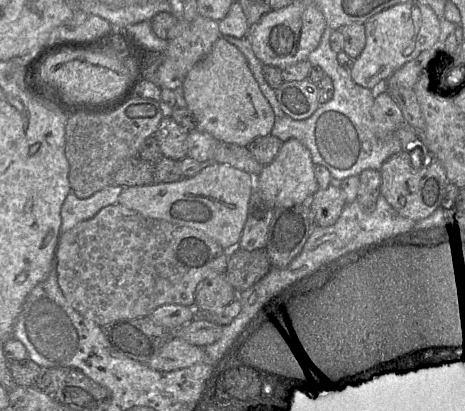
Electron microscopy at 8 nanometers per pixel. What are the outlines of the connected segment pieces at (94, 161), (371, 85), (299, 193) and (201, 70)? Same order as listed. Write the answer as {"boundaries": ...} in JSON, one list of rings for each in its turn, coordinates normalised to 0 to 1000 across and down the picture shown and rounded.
{"boundaries":[[[[295,236],[241,275],[176,270],[148,282],[140,311],[140,380],[148,394],[146,438],[155,467],[168,482],[183,484],[239,453],[247,416],[269,389],[295,382],[299,363],[316,336],[333,326],[351,287],[353,277],[340,246]]],[[[897,2],[849,12],[819,27],[785,56],[787,105],[778,129],[761,144],[753,185],[768,207],[813,221],[822,204],[860,163],[899,139],[910,124],[929,119],[946,88],[946,49],[935,29],[918,12]]],[[[626,336],[606,350],[589,389],[566,406],[548,431],[546,448],[594,506],[658,494],[688,460],[675,426],[675,404],[662,360],[643,341]]],[[[480,90],[396,190],[389,217],[424,294],[422,316],[454,326],[471,345],[531,358],[551,336],[583,326],[591,277],[535,168],[520,127]]]]}

